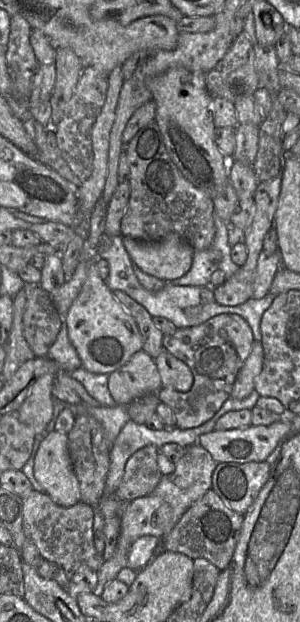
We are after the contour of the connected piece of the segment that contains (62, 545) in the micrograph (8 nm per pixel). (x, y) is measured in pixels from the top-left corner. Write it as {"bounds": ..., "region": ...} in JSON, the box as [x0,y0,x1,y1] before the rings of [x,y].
{"bounds":[21,490,105,581],"region":[[[36,490],[21,499],[25,537],[35,544],[42,558],[61,566],[70,581],[80,568],[90,568],[95,571],[101,568],[105,560],[95,549],[94,511],[90,505],[79,501],[70,507],[60,506],[47,493]]]}

